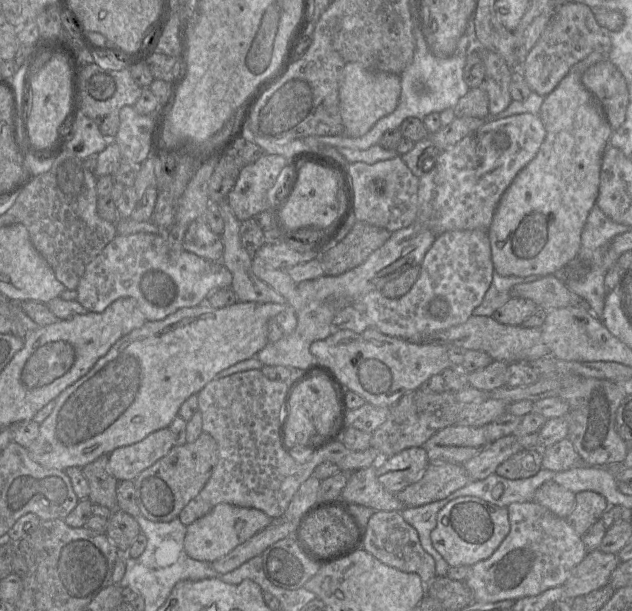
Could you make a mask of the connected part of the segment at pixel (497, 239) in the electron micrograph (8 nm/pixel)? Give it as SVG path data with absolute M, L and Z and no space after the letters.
M595 50L589 54L585 59L576 63L569 71L569 73L560 81L557 87L545 97L540 109L540 118L546 129L546 138L542 143L540 150L534 159L532 159L514 178L510 186L502 195L500 202L496 208L492 223L488 229L488 237L491 245L492 261L494 270L501 276L517 276L526 277L529 275L547 276L550 274L560 273L562 269L576 259L581 249L581 234L586 224L588 215L596 204L599 187L600 187L600 173L602 166L602 158L606 147L609 145L610 138L614 132L609 124L603 108L599 101L585 88L582 83L583 73L595 63L607 58L604 50Z

